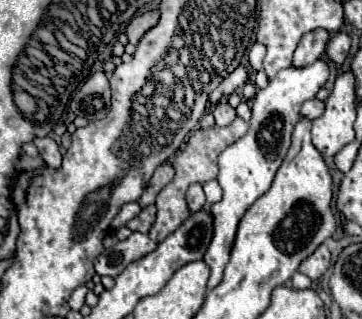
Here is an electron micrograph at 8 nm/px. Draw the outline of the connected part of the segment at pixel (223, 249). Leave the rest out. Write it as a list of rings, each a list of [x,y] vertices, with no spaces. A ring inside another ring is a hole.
[[[318,58],[316,62],[304,66],[304,68],[284,68],[280,70],[274,80],[264,90],[258,90],[252,100],[252,118],[250,118],[250,130],[244,138],[228,146],[220,158],[218,158],[218,184],[224,192],[222,200],[214,206],[210,206],[210,214],[214,214],[214,238],[208,246],[208,252],[204,256],[204,262],[210,266],[210,280],[208,290],[216,288],[222,282],[224,268],[230,260],[230,250],[234,244],[234,234],[238,230],[238,220],[246,214],[246,210],[268,192],[276,170],[280,168],[286,150],[290,148],[290,138],[294,124],[300,118],[300,108],[306,100],[314,98],[316,92],[326,84],[328,80],[328,64],[326,60]]]

